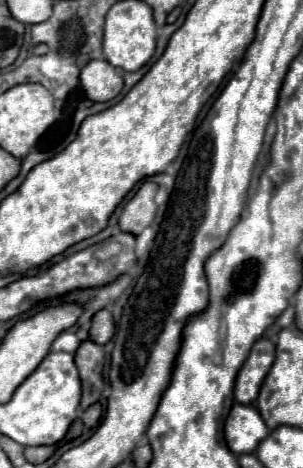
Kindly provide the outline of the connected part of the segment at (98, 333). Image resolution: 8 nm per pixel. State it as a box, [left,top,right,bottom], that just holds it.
[89,308,115,344]

